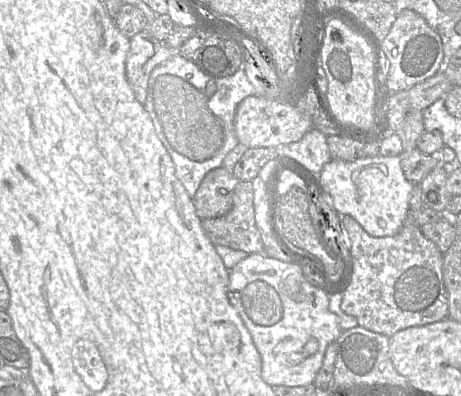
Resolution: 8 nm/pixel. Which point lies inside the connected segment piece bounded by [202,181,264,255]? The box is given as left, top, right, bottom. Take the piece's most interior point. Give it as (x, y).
(237, 230)

